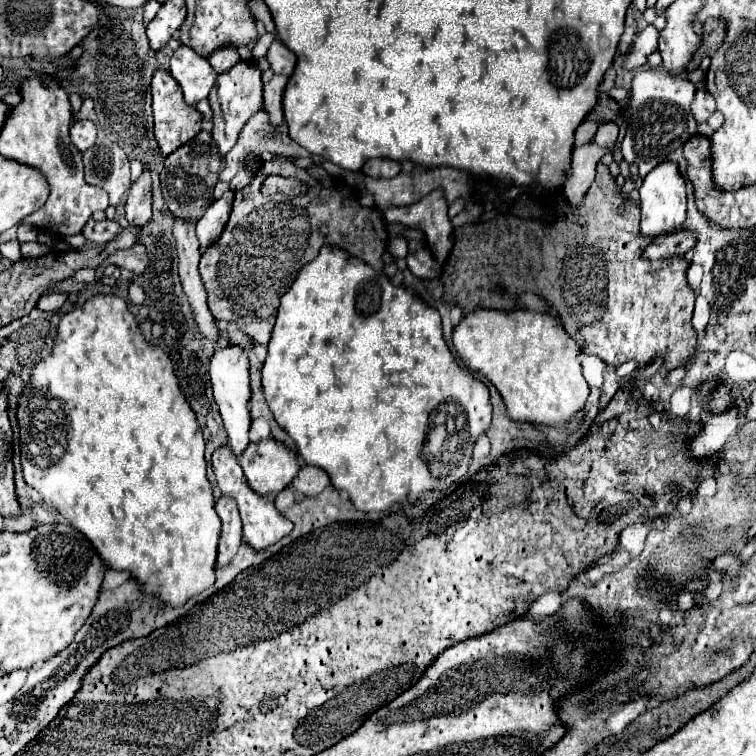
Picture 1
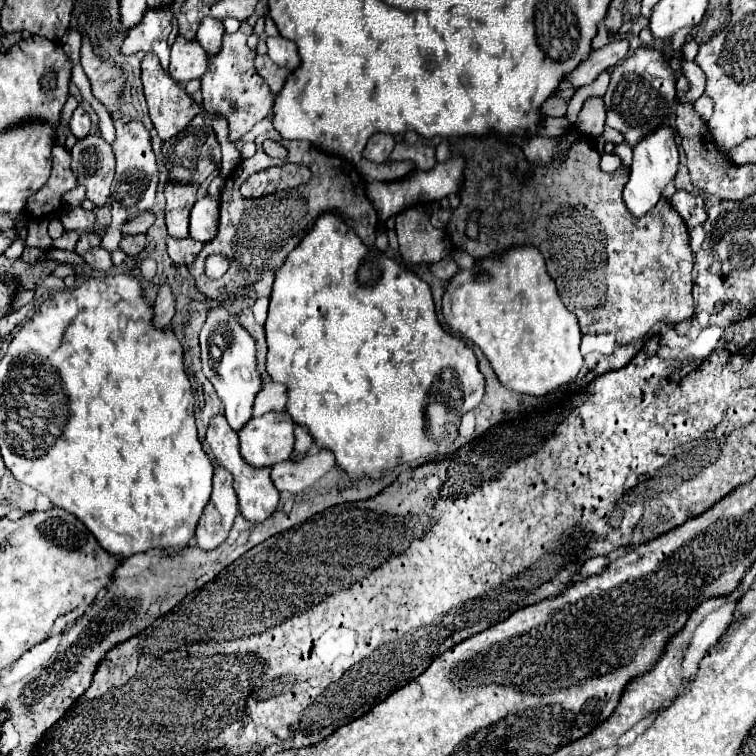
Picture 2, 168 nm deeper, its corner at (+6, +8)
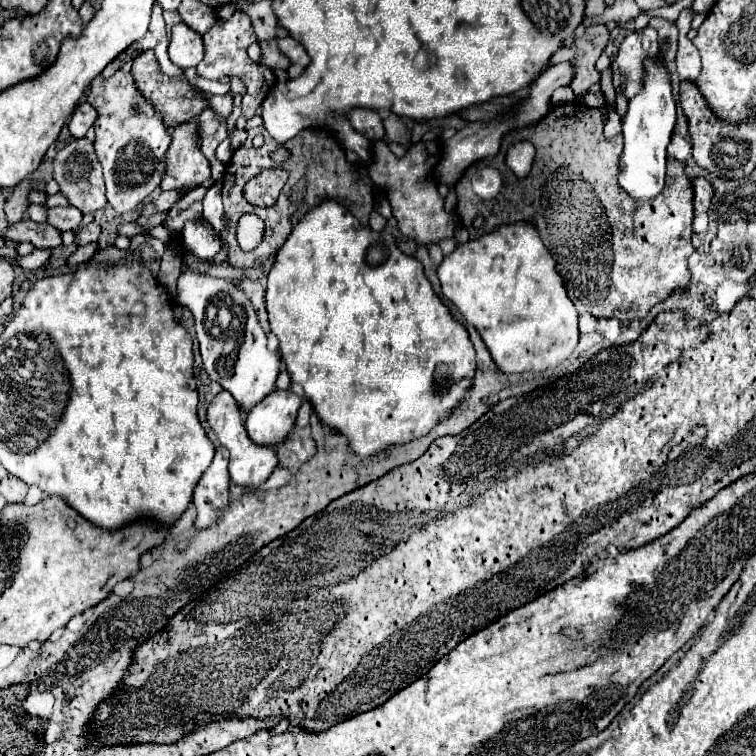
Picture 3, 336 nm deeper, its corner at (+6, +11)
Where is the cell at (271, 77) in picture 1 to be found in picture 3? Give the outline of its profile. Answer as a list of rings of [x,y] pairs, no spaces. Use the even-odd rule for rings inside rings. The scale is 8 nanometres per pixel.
[[[268,40],[268,42],[260,42],[262,48],[262,64],[272,68],[272,70],[286,70],[290,66],[290,60],[280,52],[276,40]]]

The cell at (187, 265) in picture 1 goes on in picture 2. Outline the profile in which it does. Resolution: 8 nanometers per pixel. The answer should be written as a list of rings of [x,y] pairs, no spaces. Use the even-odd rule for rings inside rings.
[[[168,183],[166,193],[166,227],[168,235],[176,239],[190,237],[188,233],[188,215],[196,203],[196,185]]]

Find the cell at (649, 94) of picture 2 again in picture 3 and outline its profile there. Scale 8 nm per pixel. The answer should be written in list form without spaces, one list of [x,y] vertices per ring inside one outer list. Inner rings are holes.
[[[646,26],[644,30],[634,30],[628,34],[618,50],[618,56],[612,62],[614,86],[620,86],[626,98],[632,98],[642,88],[642,60],[646,56],[658,54],[658,34],[654,28]]]

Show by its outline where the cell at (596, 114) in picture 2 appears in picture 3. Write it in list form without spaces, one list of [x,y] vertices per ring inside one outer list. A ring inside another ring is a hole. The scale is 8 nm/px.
[[[592,24],[586,28],[582,38],[574,38],[572,44],[576,46],[576,56],[572,58],[574,64],[574,80],[570,88],[574,90],[576,98],[596,82],[600,82],[600,74],[594,68],[598,56],[604,52],[608,42],[608,28],[604,24]]]

